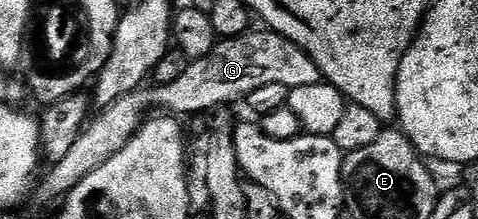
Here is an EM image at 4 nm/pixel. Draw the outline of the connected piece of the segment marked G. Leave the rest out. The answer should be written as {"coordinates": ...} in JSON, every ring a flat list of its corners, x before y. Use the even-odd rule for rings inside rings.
{"coordinates":[[257,28,250,29,248,34,244,34,243,36,235,36,234,38,222,38,218,41,216,48,212,50,207,56,203,56,202,58,194,58,190,61,189,67,186,72,184,72,177,80,171,81,171,83,167,83,165,85,154,85,152,87,153,90,145,90,142,89,140,92,134,92,132,94,125,94,119,100,115,100,111,103,111,105,104,107,100,111,101,115,98,116,97,119,94,117,92,121,86,125,85,129,81,131,81,135,79,136,79,140,75,140,75,144,71,147,71,152,67,152,67,156,63,156,63,160,59,160,58,162,52,163,49,175,46,176,45,179,41,182,41,198,45,202,53,202,58,198,58,200,64,199,69,195,73,189,79,185,80,182,85,181,86,176,89,173,95,172,97,168,99,168,105,161,111,160,113,156,120,149,124,148,125,145,133,138,133,134,136,133,138,129,142,126,142,123,145,122,147,118,147,112,145,112,145,106,161,106,165,105,164,108,170,115,174,116,182,116,181,114,201,114,204,115,206,112,213,110,217,106,229,106,230,104,234,104,233,102,237,102,240,100,248,99,248,96,251,92,255,92,255,88,263,88,266,84,283,84,284,86,288,86,290,90,294,90,295,88,303,88,304,86,310,86,311,84,315,84,316,82,322,81,321,73,319,72,319,68,315,64,315,60,311,60,311,56,307,56,307,52,303,52,303,48,299,48,295,44,291,44,291,40,287,40,283,36,279,36,274,32,274,30,268,28,260,28,261,30,257,30]]}

